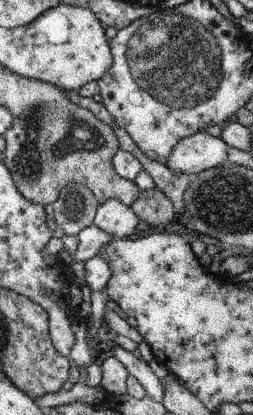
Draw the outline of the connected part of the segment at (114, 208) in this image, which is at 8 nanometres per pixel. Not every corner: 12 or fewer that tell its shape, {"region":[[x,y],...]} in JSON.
{"region":[[110,199],[98,206],[92,225],[122,239],[138,217]]}

